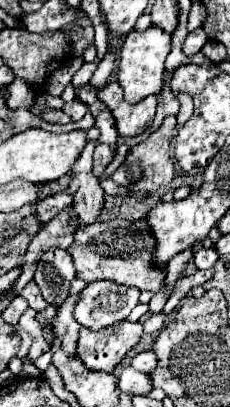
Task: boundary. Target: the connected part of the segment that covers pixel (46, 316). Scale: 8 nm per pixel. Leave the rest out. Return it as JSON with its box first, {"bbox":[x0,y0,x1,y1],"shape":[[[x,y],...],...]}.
{"bbox":[37,305,55,329],"shape":[[[49,305],[49,307],[45,307],[41,313],[37,313],[37,321],[39,321],[39,325],[45,329],[45,327],[51,327],[53,329],[53,317],[55,317],[55,307],[53,305]]]}

